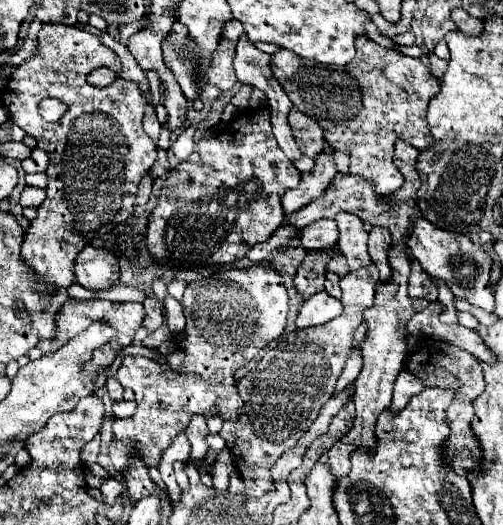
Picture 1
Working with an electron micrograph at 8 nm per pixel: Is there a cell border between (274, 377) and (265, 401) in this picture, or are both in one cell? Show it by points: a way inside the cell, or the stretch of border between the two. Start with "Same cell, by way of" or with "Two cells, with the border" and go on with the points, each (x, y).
Same cell, by way of (275, 391)

